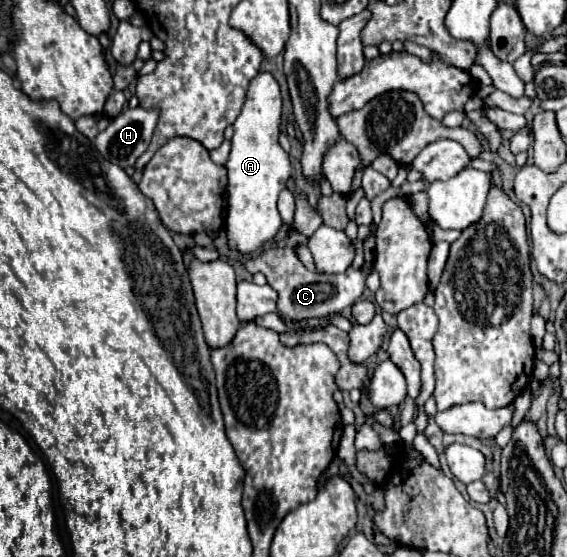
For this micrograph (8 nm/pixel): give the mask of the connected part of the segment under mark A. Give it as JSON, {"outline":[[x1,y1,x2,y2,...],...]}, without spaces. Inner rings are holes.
{"outline":[[269,71,257,73,249,87,243,109,233,123,233,139,231,139,231,155,227,161,229,171,229,185,227,185,227,219,225,219,225,233,229,243,243,251,251,253,259,245,269,243,279,227,281,217,277,211,277,197,287,187,287,179,291,175,289,155,279,145,281,133,281,89,275,77]]}

